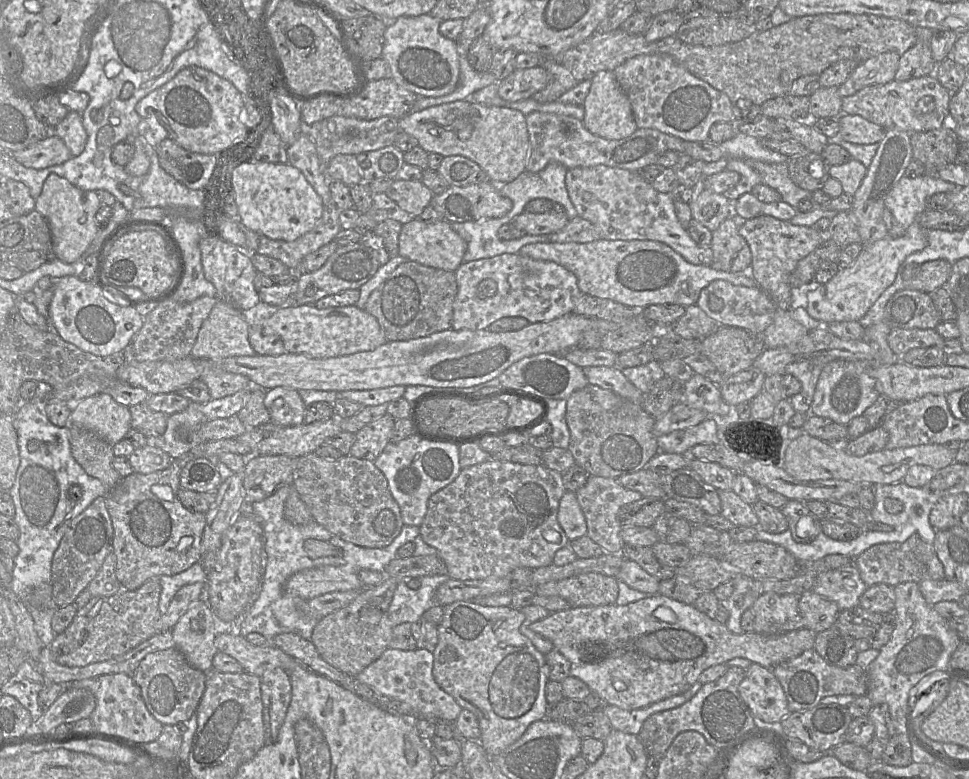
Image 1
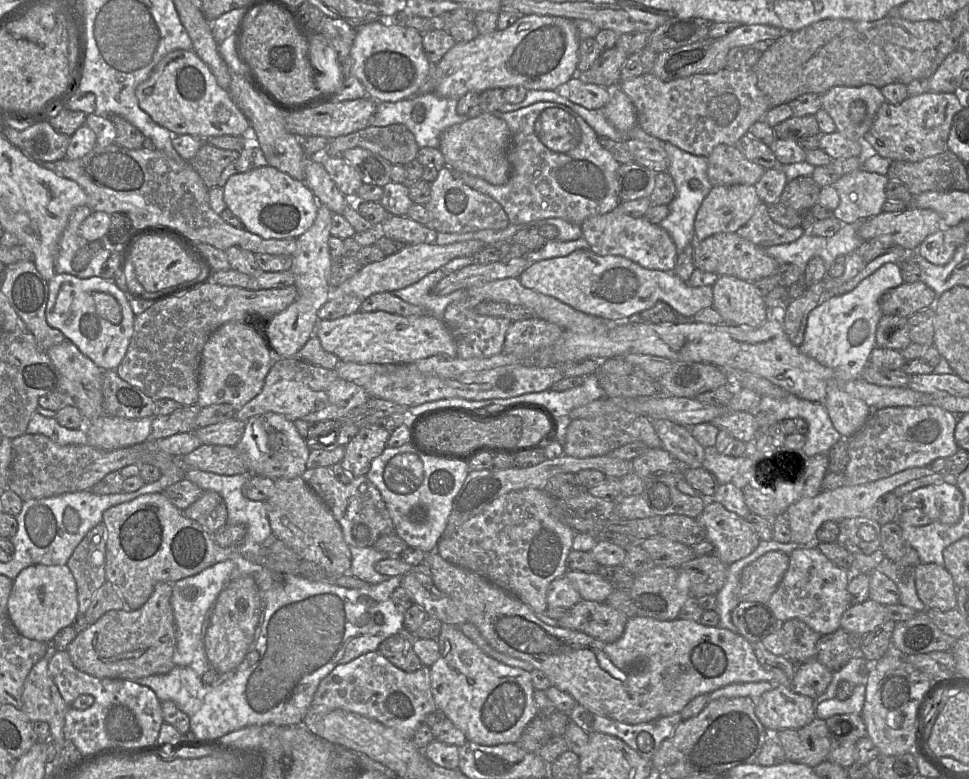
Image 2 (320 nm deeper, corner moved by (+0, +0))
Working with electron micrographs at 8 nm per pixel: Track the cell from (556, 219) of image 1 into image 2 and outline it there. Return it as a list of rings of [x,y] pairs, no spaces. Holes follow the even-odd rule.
[[[479,240],[455,242],[448,245],[416,244],[406,245],[399,252],[386,256],[384,259],[363,266],[355,275],[332,289],[332,295],[354,295],[362,300],[380,292],[394,292],[410,286],[423,277],[443,268],[450,260],[457,257],[472,257],[486,245]]]

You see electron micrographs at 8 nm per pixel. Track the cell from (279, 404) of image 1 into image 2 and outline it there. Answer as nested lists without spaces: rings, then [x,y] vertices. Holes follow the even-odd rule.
[[[274,412],[249,418],[245,423],[244,433],[235,448],[246,464],[247,473],[270,479],[301,477],[306,470],[306,461],[310,452],[306,439],[299,435],[293,422]]]

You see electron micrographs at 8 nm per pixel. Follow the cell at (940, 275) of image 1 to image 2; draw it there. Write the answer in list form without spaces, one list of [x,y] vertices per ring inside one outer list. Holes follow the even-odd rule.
[[[919,280],[913,283],[903,282],[898,287],[885,291],[879,298],[879,307],[883,315],[908,318],[918,311],[933,308],[936,300],[935,292]]]

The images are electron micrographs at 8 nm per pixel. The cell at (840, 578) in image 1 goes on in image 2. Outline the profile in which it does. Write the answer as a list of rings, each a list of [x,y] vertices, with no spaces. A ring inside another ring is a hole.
[[[815,545],[799,547],[789,557],[789,567],[768,600],[769,608],[781,624],[797,619],[821,636],[836,631],[843,613],[850,606],[848,582],[851,574],[833,564]]]

